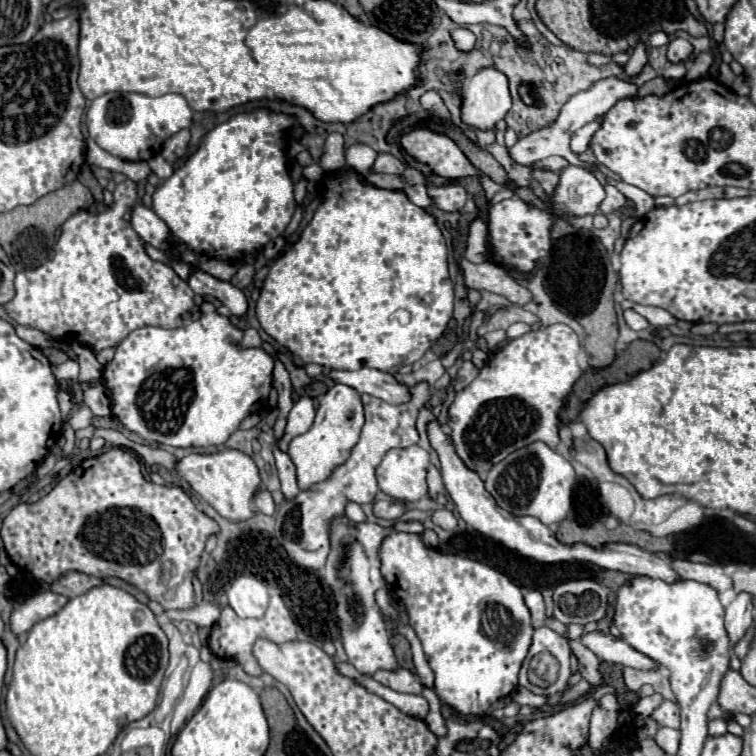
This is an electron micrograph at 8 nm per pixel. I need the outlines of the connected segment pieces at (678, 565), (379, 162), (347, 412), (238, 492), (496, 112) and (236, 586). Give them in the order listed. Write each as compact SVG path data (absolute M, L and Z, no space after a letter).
M669 556L669 562L671 562L671 568L681 578L709 584L709 586L717 588L717 592L723 592L733 586L731 578L717 564L699 564L699 562L691 562L691 560L683 560L683 558L673 558L673 556Z
M379 154L371 168L371 172L377 172L377 174L401 174L403 170L405 170L403 162L391 154Z
M335 384L323 396L319 396L319 400L321 400L321 406L317 408L313 426L309 428L309 432L293 438L287 450L297 470L299 490L309 490L313 484L327 480L333 474L333 470L349 458L353 446L359 440L361 428L365 424L361 394L355 388L345 384Z
M225 448L213 454L187 454L175 464L177 474L203 498L207 500L223 518L231 522L249 520L253 516L253 496L261 488L261 478L255 462L233 448Z
M495 66L481 68L465 86L461 114L467 124L481 130L495 128L511 108L509 78Z
M239 576L227 590L227 596L239 618L261 618L269 606L267 586L255 576Z

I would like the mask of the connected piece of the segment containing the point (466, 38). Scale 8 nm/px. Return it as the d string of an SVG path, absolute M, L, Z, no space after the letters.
M467 28L451 30L451 38L455 42L455 48L461 50L461 52L471 52L475 48L475 42L477 42L475 34L471 30L467 30Z

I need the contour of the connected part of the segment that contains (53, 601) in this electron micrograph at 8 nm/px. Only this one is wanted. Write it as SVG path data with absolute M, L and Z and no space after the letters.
M39 592L31 598L27 598L23 604L19 604L13 612L11 612L11 632L15 636L21 636L25 632L31 630L33 624L53 616L55 612L59 612L65 606L67 598L55 592Z

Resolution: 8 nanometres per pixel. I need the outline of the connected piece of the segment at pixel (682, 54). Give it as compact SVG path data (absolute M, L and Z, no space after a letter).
M673 38L667 44L667 60L669 62L683 62L691 56L691 52L693 52L693 46L685 38Z

